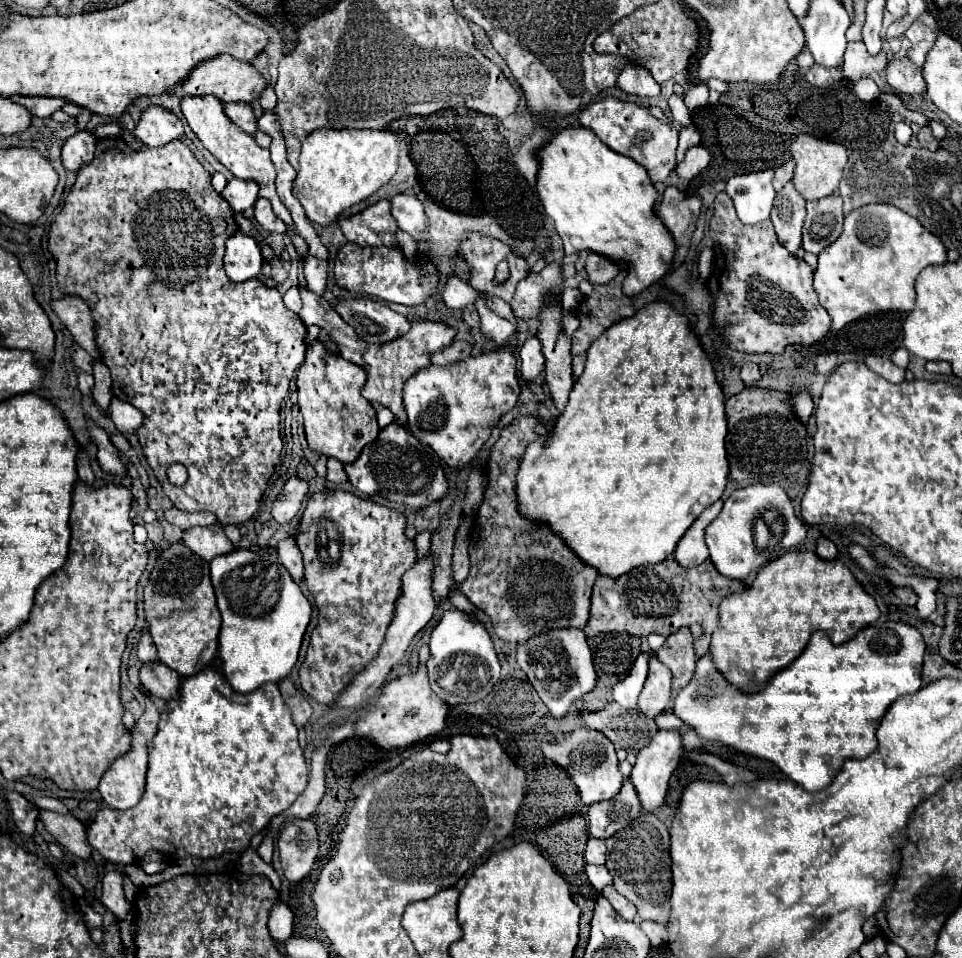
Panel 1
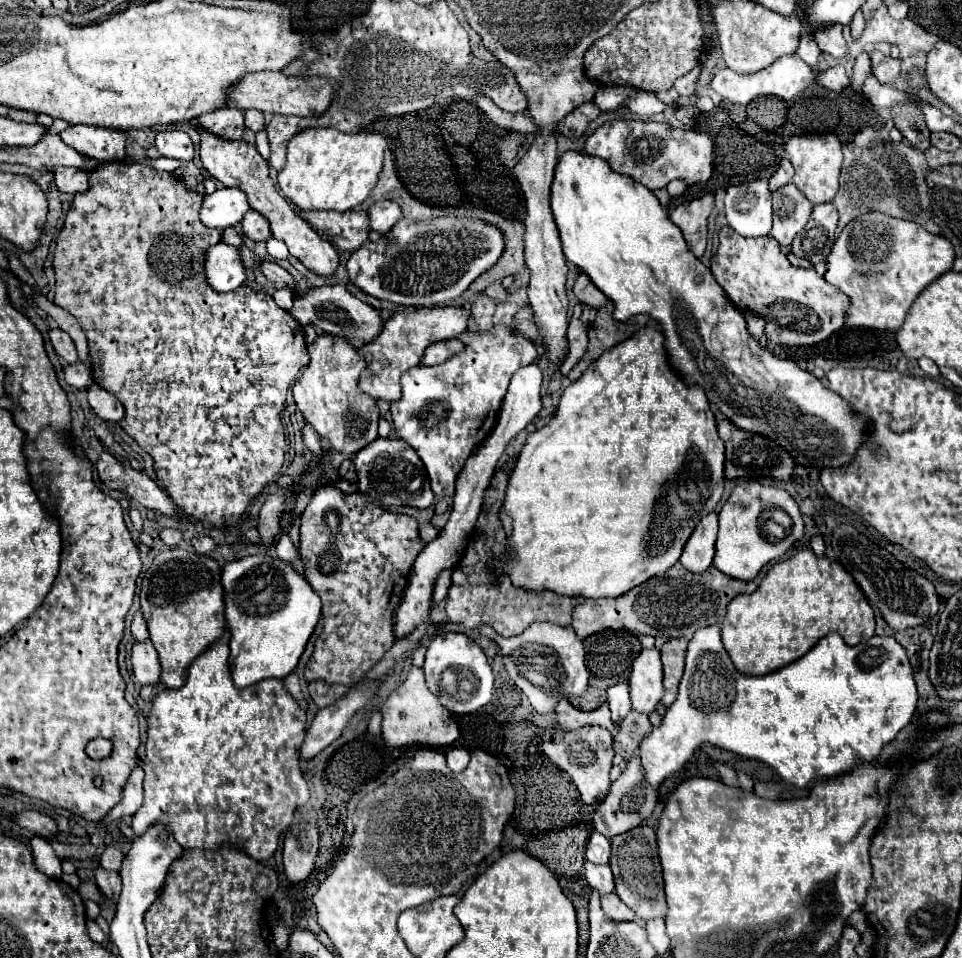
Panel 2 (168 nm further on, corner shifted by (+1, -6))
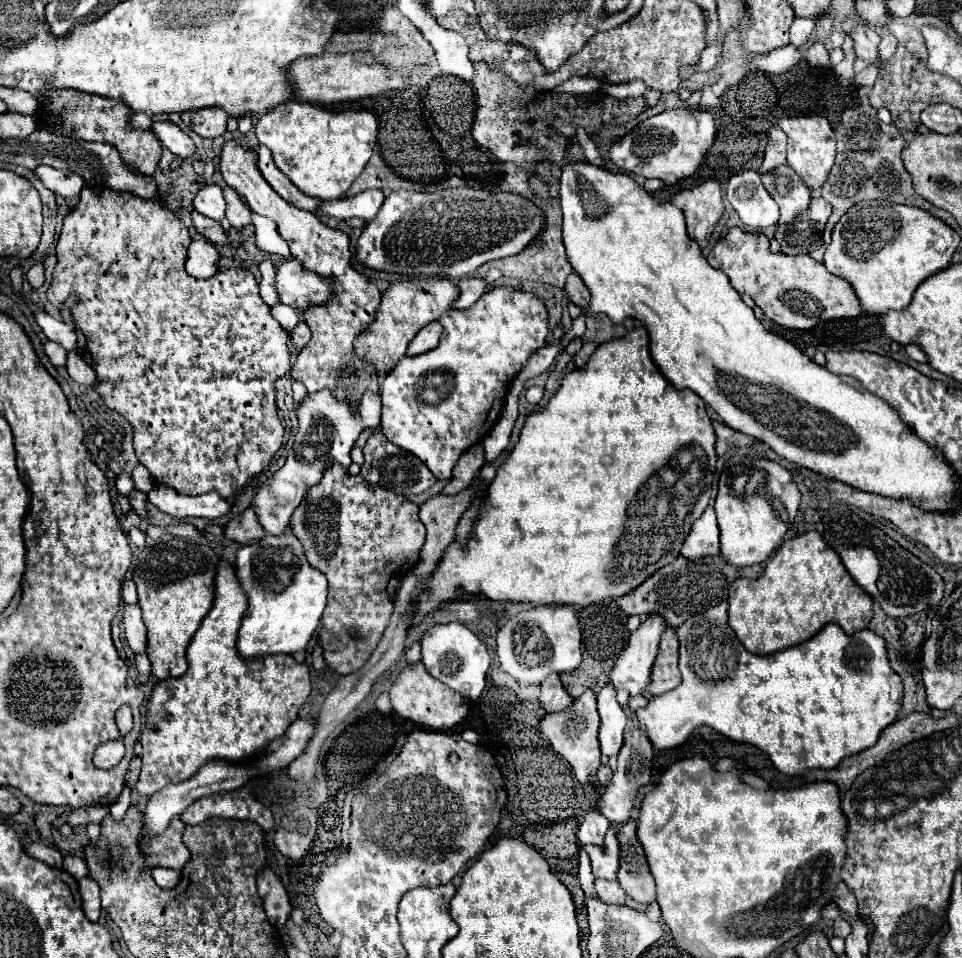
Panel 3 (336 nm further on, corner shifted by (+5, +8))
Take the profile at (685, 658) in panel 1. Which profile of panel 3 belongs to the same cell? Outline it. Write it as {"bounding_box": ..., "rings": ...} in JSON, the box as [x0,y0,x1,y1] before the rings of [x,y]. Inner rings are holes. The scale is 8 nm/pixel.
{"bounding_box":[646,628,680,694],"rings":[[[668,628],[662,634],[660,650],[656,662],[652,666],[652,678],[646,686],[648,694],[664,694],[680,684],[680,670],[678,670],[678,638],[676,630]]]}

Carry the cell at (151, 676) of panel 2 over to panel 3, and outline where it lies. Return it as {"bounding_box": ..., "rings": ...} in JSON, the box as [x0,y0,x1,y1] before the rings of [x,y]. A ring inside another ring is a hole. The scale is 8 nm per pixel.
{"bounding_box":[124,606,146,652],"rings":[[[124,606],[124,628],[130,648],[134,652],[146,652],[146,626],[142,622],[140,606]]]}

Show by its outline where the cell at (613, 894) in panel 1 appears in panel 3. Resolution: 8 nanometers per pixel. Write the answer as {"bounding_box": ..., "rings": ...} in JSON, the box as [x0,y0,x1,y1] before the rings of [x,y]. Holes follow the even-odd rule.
{"bounding_box":[596,880,626,906],"rings":[[[596,880],[596,892],[598,898],[606,904],[616,904],[622,906],[626,900],[626,892],[622,890],[622,886],[618,882],[610,882],[610,880]]]}

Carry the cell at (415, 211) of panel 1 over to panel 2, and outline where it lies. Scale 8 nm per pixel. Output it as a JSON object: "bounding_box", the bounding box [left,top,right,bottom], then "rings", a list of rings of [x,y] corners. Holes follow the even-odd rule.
{"bounding_box":[368,200,404,234],"rings":[[[380,200],[380,202],[376,202],[374,206],[370,206],[368,214],[370,214],[370,226],[372,226],[372,230],[376,230],[380,234],[386,234],[388,230],[392,230],[392,226],[400,218],[404,218],[400,206],[396,202],[392,202],[392,200]]]}

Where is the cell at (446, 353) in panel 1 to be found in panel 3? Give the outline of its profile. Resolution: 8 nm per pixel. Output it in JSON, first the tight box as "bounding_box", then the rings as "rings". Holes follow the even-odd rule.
{"bounding_box":[406,322,442,356],"rings":[[[434,322],[434,324],[424,326],[424,328],[418,332],[418,336],[410,342],[406,354],[408,354],[408,356],[418,356],[418,354],[430,352],[432,348],[438,346],[440,334],[442,334],[442,326],[440,326],[440,322]]]}

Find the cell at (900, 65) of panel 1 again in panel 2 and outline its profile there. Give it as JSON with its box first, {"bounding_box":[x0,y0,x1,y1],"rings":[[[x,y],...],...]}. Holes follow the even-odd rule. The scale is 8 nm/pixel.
{"bounding_box":[870,52,902,84],"rings":[[[870,52],[872,58],[872,72],[876,74],[876,78],[884,84],[894,84],[900,76],[902,76],[902,68],[900,68],[900,60],[894,60],[892,56],[884,56],[882,52]]]}

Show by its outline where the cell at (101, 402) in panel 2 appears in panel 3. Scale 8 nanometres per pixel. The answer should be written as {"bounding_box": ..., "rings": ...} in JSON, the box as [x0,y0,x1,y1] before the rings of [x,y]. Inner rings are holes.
{"bounding_box":[66,352,96,388],"rings":[[[68,352],[68,360],[66,360],[66,370],[70,374],[70,378],[86,388],[94,388],[96,386],[96,374],[94,370],[76,354],[76,352]]]}

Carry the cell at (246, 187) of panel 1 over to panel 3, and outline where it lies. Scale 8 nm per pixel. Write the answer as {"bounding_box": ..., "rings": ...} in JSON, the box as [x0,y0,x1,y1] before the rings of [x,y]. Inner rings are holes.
{"bounding_box":[194,184,226,220],"rings":[[[206,184],[198,190],[194,198],[194,210],[212,218],[212,220],[222,220],[226,212],[226,202],[222,196],[222,188],[216,184]]]}

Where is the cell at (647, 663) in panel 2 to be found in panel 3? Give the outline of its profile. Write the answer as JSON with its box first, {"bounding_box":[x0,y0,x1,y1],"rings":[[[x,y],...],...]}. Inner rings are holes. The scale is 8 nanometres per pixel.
{"bounding_box":[610,614,668,696],"rings":[[[650,614],[640,628],[630,634],[626,650],[620,654],[616,666],[610,672],[614,688],[628,690],[632,696],[644,692],[650,682],[660,636],[666,628],[668,624],[660,614]]]}

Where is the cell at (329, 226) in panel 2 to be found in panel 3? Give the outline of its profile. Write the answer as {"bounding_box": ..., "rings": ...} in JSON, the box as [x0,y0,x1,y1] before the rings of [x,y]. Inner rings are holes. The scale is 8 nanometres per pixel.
{"bounding_box":[252,144,320,212],"rings":[[[258,144],[252,148],[256,154],[258,154],[258,170],[260,174],[264,176],[264,180],[290,204],[302,208],[302,210],[308,210],[308,212],[316,212],[316,208],[320,206],[320,200],[316,198],[308,198],[304,196],[304,192],[300,192],[272,162],[272,154],[268,152],[268,148],[264,144]]]}

